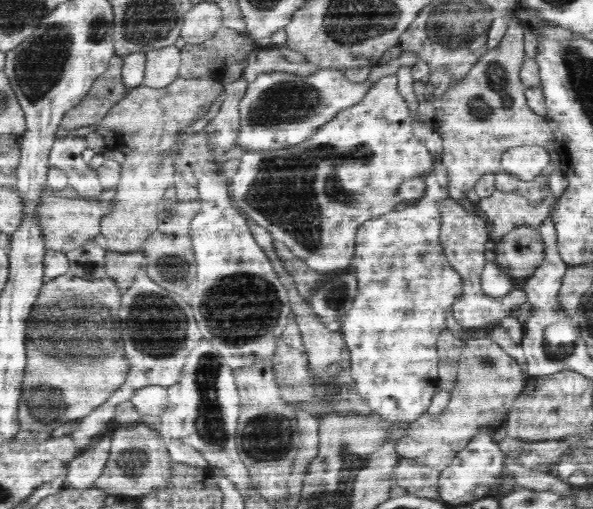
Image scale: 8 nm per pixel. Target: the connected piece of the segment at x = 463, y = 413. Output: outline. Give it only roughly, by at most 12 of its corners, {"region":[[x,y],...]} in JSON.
{"region":[[493,336],[469,337],[459,383],[437,421],[397,439],[401,457],[443,471],[477,427],[523,389],[519,361]]}

